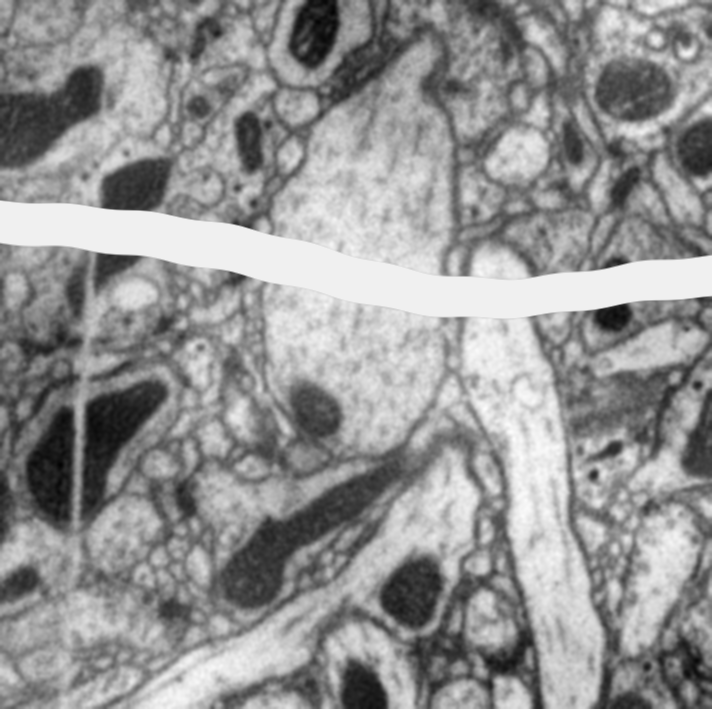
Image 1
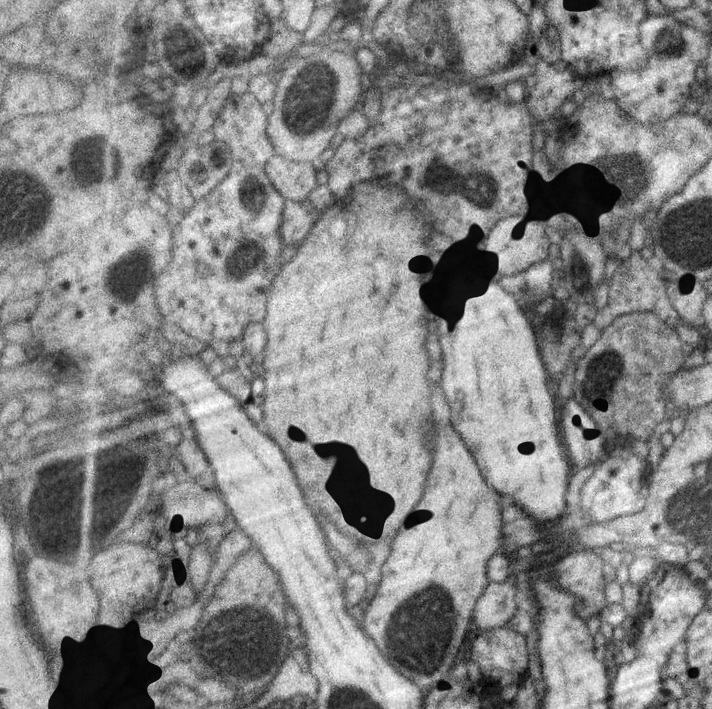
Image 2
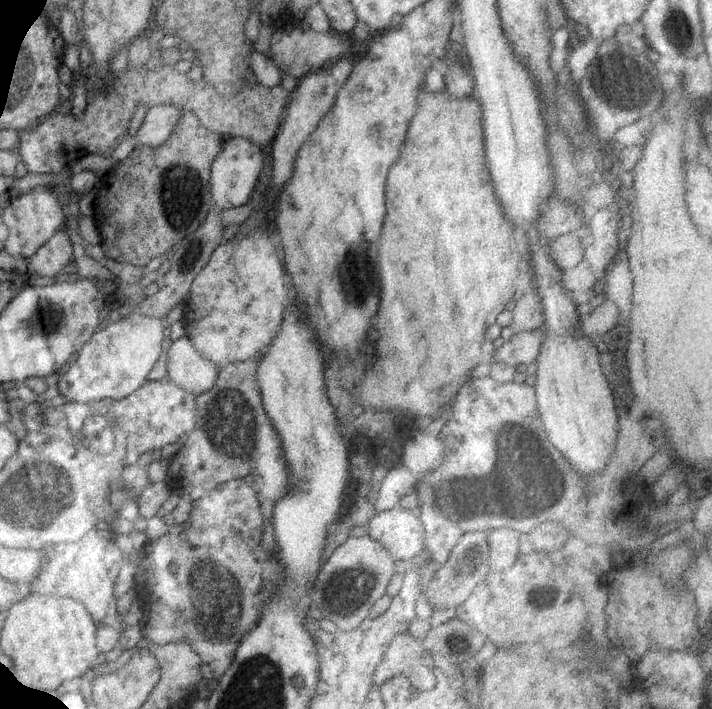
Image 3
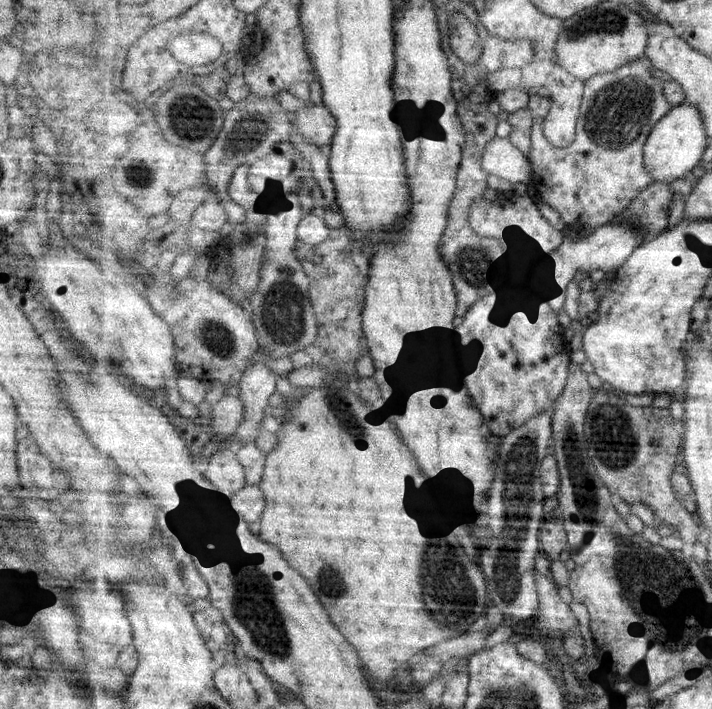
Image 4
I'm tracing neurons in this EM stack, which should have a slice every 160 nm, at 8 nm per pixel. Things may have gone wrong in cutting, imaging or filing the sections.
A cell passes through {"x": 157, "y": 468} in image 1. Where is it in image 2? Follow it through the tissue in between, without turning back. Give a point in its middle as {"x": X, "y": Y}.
{"x": 192, "y": 505}

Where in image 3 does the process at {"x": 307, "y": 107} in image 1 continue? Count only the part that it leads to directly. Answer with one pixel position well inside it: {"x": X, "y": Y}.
{"x": 398, "y": 528}

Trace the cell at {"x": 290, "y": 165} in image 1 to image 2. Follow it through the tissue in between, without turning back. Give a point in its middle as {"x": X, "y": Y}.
{"x": 297, "y": 225}

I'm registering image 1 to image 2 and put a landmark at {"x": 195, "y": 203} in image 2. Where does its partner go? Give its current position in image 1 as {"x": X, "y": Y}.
{"x": 192, "y": 123}

